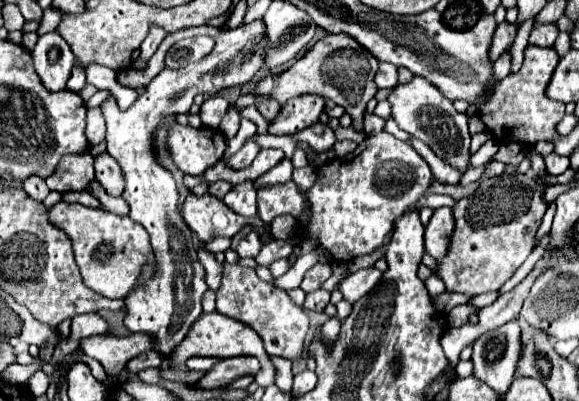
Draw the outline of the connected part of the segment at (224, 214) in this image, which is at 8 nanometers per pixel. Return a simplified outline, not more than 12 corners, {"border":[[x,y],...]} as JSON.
{"border":[[189,193],[181,205],[185,223],[201,243],[233,237],[251,223],[213,195]]}

